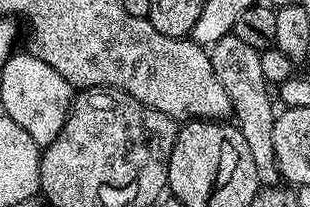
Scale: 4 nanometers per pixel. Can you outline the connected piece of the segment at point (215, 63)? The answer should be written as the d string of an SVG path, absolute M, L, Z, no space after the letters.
M233 33L223 36L223 40L216 42L209 50L211 68L215 68L215 76L219 76L219 84L223 84L233 104L231 112L235 117L235 125L241 129L243 140L247 140L247 148L251 148L251 160L255 160L258 183L267 187L278 185L282 177L280 168L277 167L272 140L275 109L273 110L273 104L269 100L271 86L263 76L261 55L262 51L251 48L251 44L239 40L239 36Z

